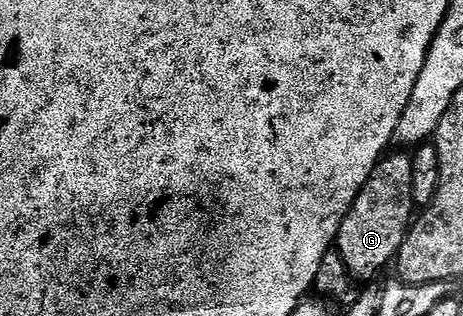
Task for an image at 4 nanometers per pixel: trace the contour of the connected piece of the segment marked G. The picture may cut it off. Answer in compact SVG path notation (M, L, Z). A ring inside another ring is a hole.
M408 154L392 155L385 155L370 174L336 236L335 251L339 252L342 262L346 262L346 270L356 282L375 281L372 279L395 261L408 229L414 223L412 158Z

